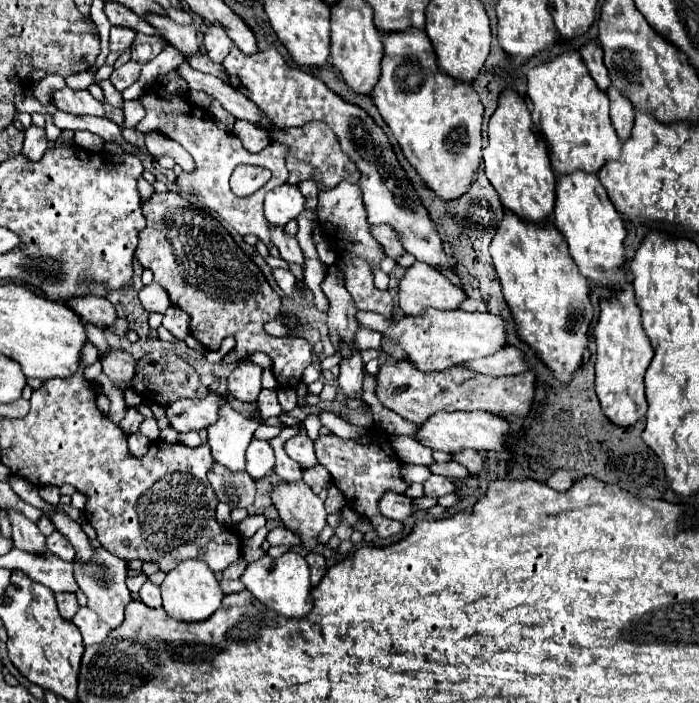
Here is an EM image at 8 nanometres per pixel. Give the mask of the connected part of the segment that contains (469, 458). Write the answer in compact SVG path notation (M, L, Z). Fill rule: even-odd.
M461 449L461 453L451 453L451 459L467 467L471 473L479 473L483 469L483 457L473 449Z

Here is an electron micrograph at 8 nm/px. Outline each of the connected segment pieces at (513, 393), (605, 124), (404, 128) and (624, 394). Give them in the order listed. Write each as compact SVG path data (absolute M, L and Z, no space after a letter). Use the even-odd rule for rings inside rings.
M409 361L381 365L377 373L375 395L383 407L395 411L403 419L421 425L437 411L489 411L493 415L525 417L533 403L533 373L525 371L513 377L485 377L467 369L449 367L439 373L423 373Z
M577 51L563 53L549 63L543 63L527 73L527 97L533 105L531 117L535 127L541 131L547 147L549 147L549 161L551 169L557 175L569 175L573 171L585 171L585 173L599 173L599 169L607 161L617 161L621 153L621 141L617 139L617 133L609 119L609 99L595 81L589 77L589 71Z
M409 29L403 33L381 33L385 45L385 55L381 63L381 77L373 89L373 103L377 105L383 121L389 125L393 137L397 139L405 159L415 167L421 181L437 193L443 201L453 201L469 191L469 185L477 179L477 169L481 165L481 123L483 105L479 95L469 83L463 83L439 71L433 45L425 31Z
M631 283L623 289L625 291L617 291L613 297L601 301L601 315L595 325L595 389L605 417L609 417L613 425L629 427L639 421L645 421L647 399L643 389L643 375L651 363L653 349L645 331L641 329L641 315L635 303Z

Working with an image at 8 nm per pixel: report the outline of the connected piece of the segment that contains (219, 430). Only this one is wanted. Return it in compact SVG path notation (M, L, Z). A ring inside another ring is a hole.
M221 405L221 417L217 417L217 421L213 425L209 425L207 429L207 445L211 447L213 459L225 467L229 467L231 471L241 471L245 469L245 449L249 445L249 441L253 439L253 431L257 429L259 419L249 419L243 417L241 413L233 411L231 405Z

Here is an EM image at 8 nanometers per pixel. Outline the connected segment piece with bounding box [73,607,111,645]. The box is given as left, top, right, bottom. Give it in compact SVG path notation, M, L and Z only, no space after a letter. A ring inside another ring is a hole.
M81 607L81 609L77 611L77 615L73 617L73 623L79 627L85 645L101 643L101 641L109 635L109 631L111 631L111 629L97 617L97 613L93 613L89 607Z

